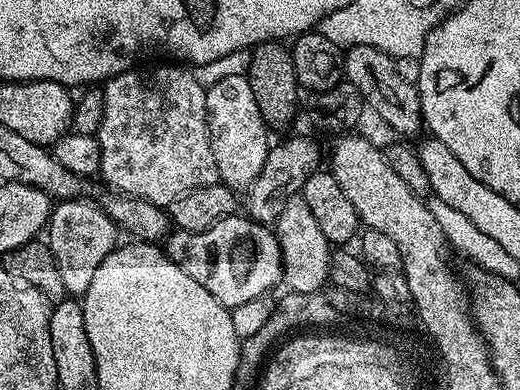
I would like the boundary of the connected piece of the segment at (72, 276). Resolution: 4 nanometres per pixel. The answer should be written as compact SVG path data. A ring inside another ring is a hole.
M88 197L61 200L53 208L46 228L46 241L55 257L67 294L83 296L93 281L98 266L116 249L118 237L120 233L116 223L104 211L103 206L88 200Z

